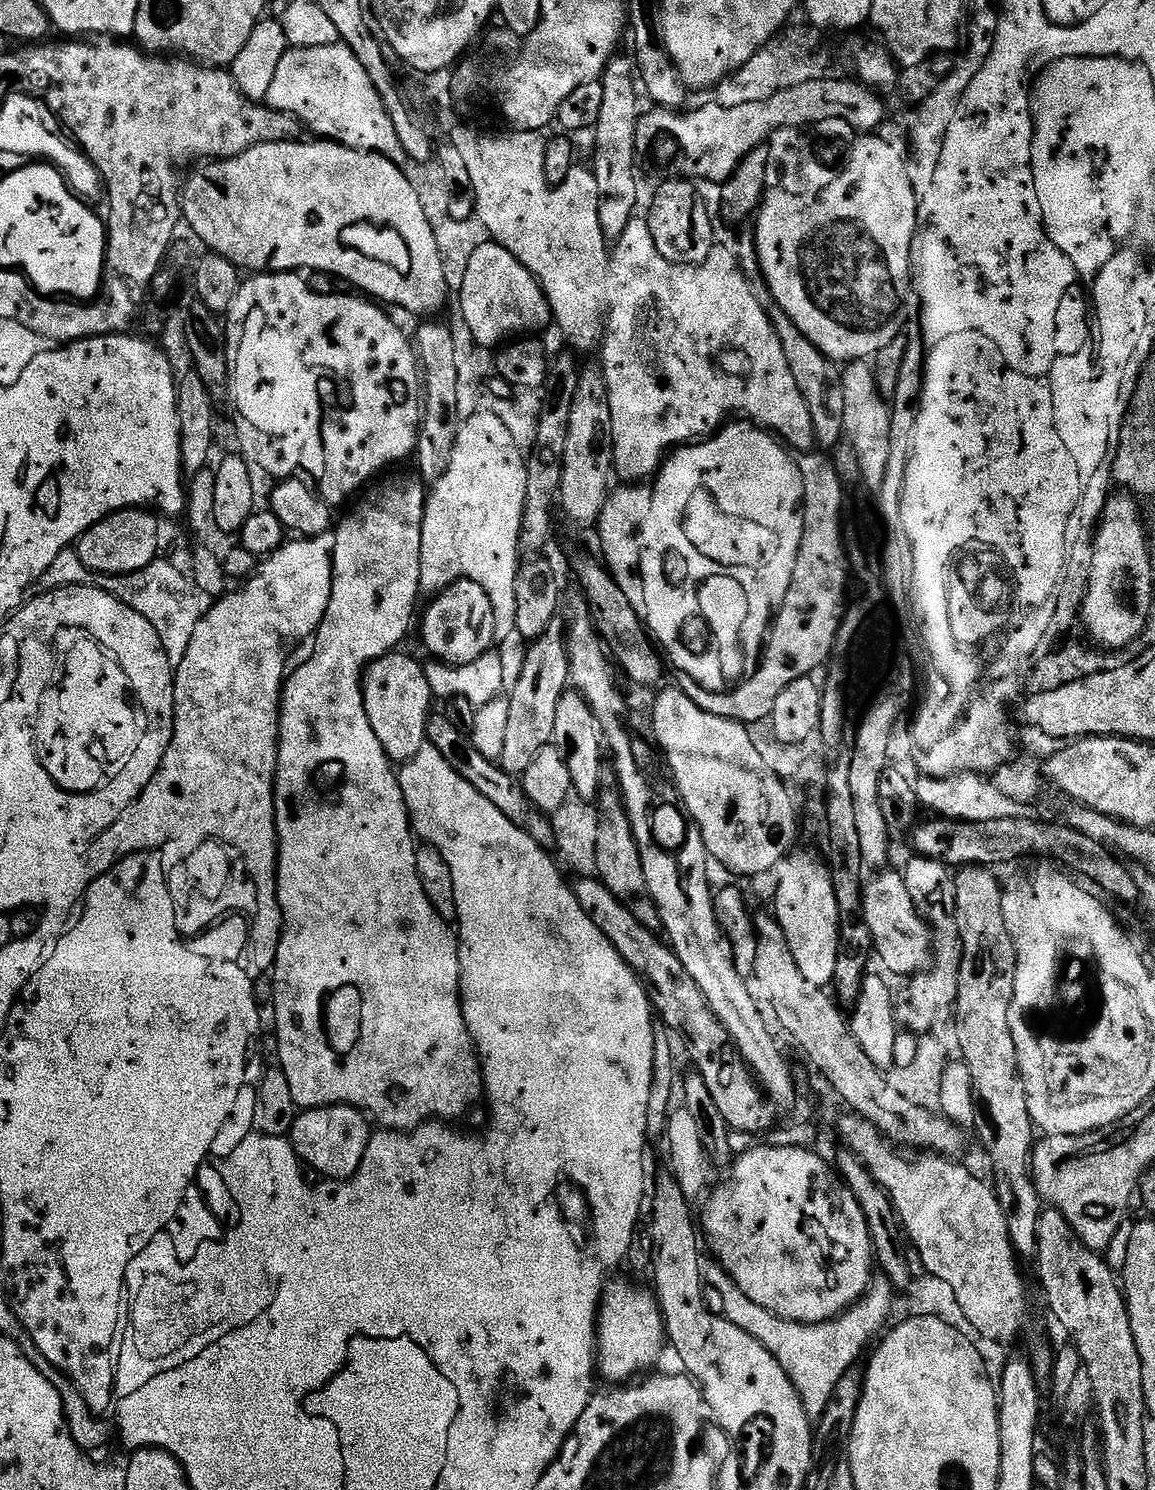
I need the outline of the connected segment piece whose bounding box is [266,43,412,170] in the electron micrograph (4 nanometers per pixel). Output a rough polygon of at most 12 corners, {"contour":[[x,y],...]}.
{"contour":[[341,43],[288,49],[266,102],[289,147],[412,161]]}

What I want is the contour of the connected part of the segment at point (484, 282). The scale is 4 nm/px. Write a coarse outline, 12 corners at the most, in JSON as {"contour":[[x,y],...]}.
{"contour":[[495,242],[473,250],[458,312],[482,348],[551,329],[534,274]]}

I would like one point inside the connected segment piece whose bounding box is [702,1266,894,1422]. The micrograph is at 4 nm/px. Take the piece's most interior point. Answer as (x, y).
(815, 1356)

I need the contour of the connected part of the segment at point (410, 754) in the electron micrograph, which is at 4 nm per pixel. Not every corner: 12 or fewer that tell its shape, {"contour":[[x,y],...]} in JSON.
{"contour":[[397,650],[362,681],[388,759],[424,750],[434,697],[425,665]]}

